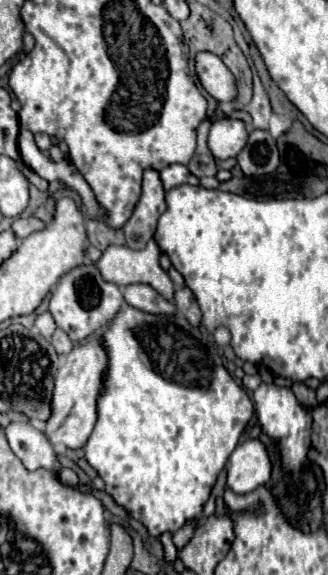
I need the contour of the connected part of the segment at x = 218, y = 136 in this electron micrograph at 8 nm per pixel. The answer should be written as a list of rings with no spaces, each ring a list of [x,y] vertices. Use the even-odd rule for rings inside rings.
[[[222,118],[222,120],[216,120],[210,128],[208,146],[212,154],[220,160],[238,156],[246,146],[246,142],[248,142],[248,130],[242,120]]]

